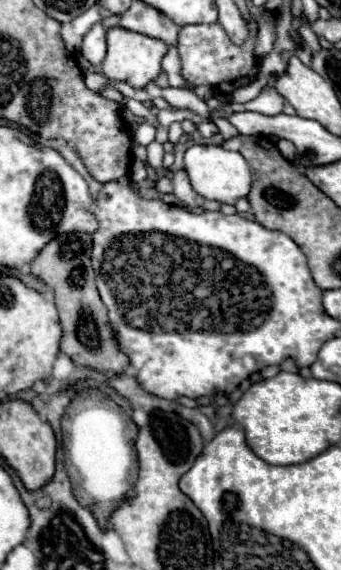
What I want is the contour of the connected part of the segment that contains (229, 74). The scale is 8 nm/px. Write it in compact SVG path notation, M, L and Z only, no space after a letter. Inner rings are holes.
M257 19L249 21L249 37L245 43L235 45L219 23L211 25L185 25L179 29L177 49L181 57L181 75L191 85L209 85L217 93L231 95L235 89L245 87L255 81L259 73L259 57L255 55Z

